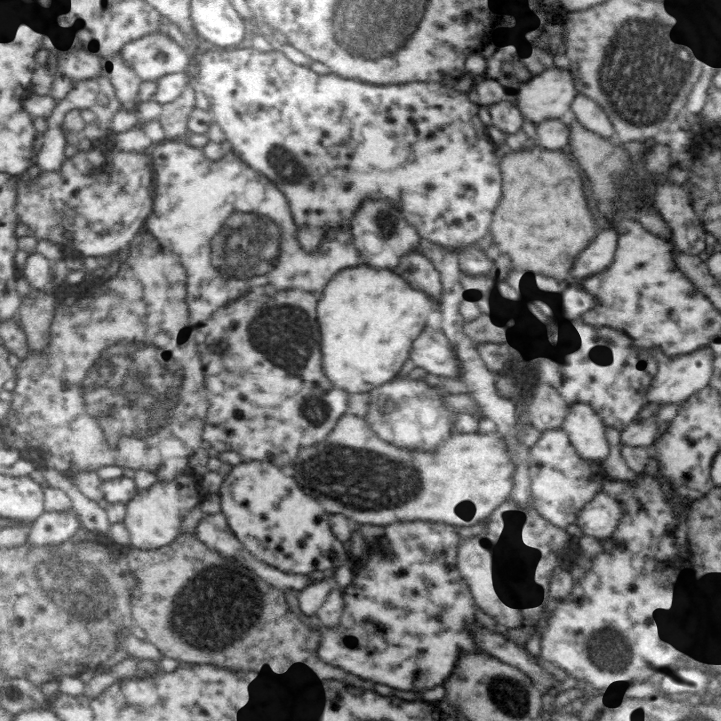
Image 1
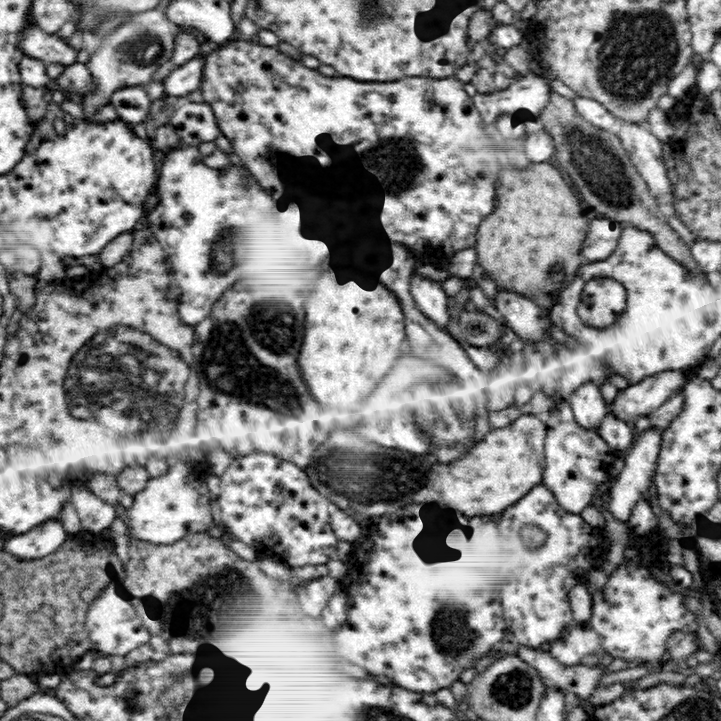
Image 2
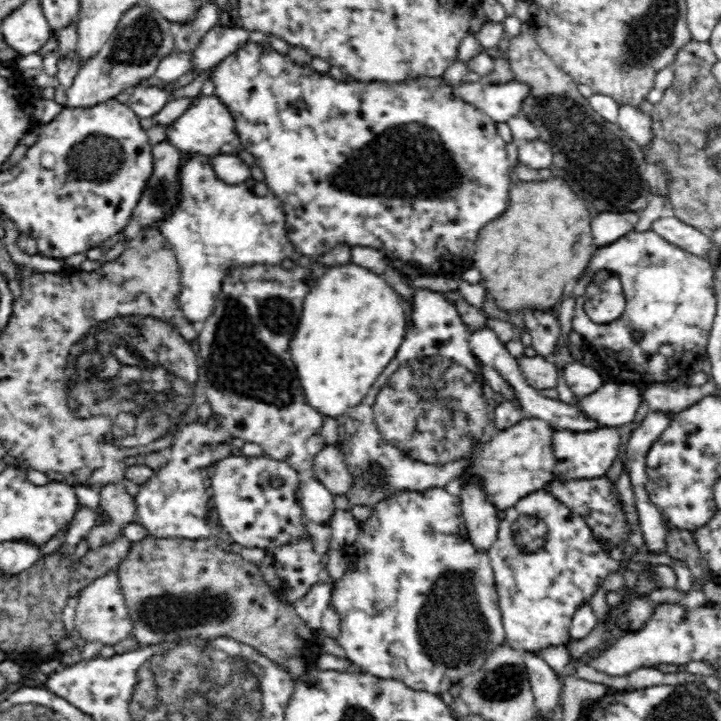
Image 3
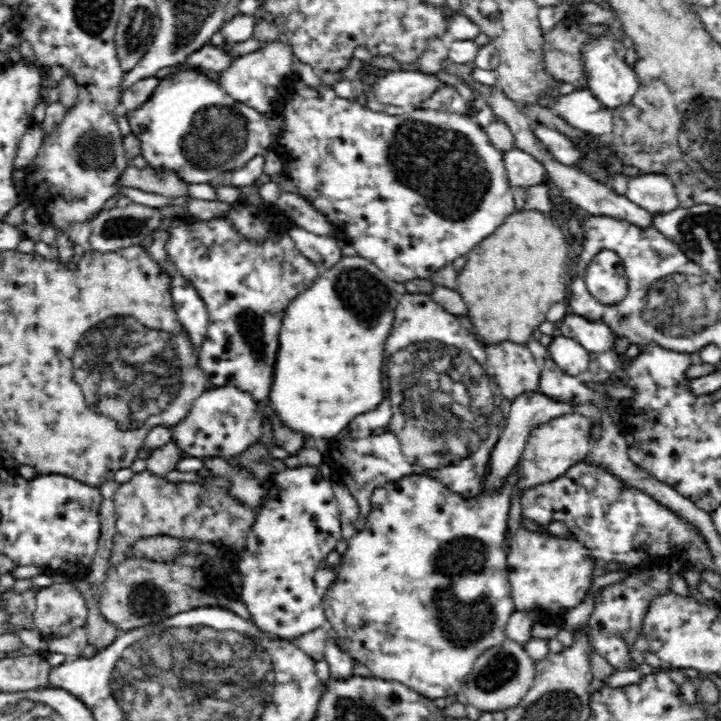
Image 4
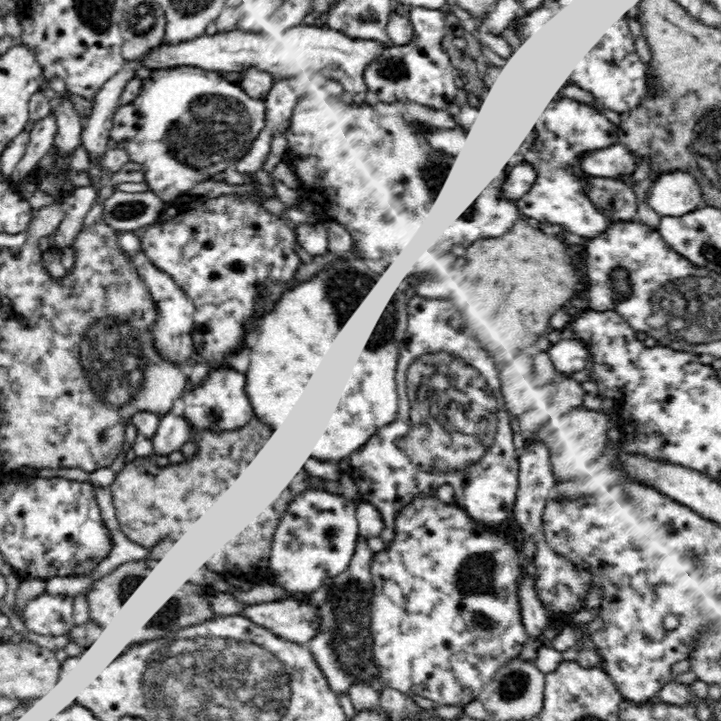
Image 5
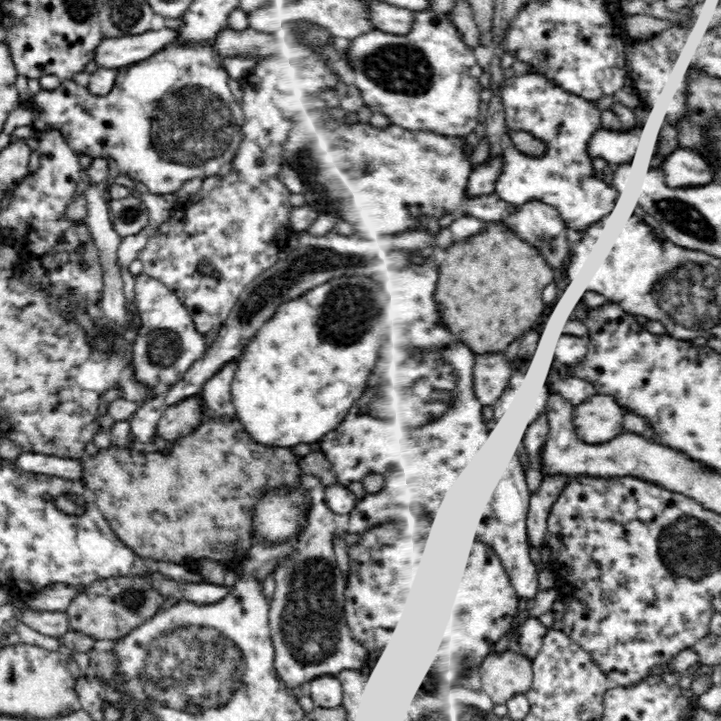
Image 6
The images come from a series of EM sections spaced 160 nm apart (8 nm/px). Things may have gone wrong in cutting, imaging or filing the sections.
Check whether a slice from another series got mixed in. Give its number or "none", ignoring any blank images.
none

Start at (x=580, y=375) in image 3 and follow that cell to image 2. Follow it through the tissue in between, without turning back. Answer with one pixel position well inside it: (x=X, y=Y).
(x=588, y=408)

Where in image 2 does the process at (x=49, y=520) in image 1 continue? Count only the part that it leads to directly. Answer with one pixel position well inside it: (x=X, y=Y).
(x=45, y=540)

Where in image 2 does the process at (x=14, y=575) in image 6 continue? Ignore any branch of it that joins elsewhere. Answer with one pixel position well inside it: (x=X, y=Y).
(x=15, y=502)

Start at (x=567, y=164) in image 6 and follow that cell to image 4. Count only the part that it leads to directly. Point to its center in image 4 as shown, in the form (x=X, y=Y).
(x=582, y=110)

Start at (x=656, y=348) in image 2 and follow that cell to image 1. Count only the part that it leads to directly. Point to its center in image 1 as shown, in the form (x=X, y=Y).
(x=644, y=294)

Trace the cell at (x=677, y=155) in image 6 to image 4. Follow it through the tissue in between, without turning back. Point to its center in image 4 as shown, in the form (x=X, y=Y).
(x=653, y=193)

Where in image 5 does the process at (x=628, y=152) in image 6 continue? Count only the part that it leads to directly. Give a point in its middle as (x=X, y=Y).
(x=616, y=161)

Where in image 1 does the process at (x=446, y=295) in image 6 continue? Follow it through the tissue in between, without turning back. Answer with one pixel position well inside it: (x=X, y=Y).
(x=539, y=223)

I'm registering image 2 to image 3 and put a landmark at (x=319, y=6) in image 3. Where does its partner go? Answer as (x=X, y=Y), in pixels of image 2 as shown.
(x=314, y=7)

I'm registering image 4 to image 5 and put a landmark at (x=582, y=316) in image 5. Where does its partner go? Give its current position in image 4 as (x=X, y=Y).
(x=575, y=312)

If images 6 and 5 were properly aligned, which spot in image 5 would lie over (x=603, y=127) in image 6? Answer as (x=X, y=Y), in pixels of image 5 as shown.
(x=622, y=145)

